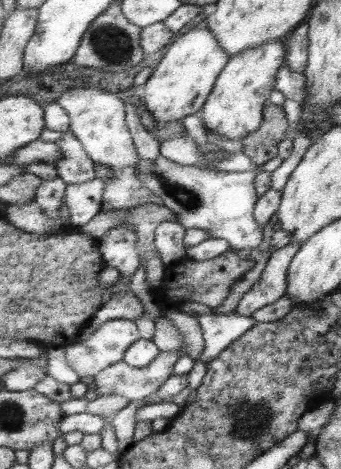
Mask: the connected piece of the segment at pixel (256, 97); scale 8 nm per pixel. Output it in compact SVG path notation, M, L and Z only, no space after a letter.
M281 36L231 57L201 110L200 117L207 129L228 139L242 140L261 127L265 119L265 106L276 88L278 73L287 64L285 40L286 37Z

